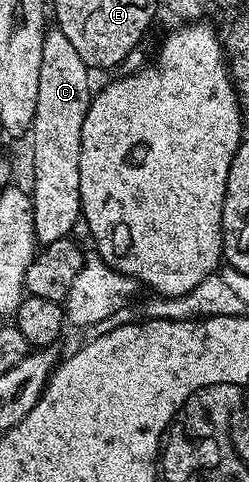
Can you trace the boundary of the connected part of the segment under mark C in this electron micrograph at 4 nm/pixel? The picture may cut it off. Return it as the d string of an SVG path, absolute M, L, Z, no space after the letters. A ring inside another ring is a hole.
M57 26L46 31L44 48L41 49L39 87L36 96L36 112L33 113L33 124L28 131L30 138L30 156L32 158L33 228L35 241L46 245L55 240L69 237L75 224L81 219L82 201L80 200L80 136L83 132L84 116L92 101L90 90L90 69L83 64L77 55L76 48L69 43Z

